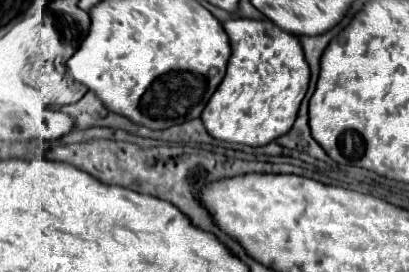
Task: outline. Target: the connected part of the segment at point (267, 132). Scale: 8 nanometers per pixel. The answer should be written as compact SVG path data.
M231 18L223 24L227 36L231 38L231 58L227 64L227 74L207 106L201 112L201 120L207 132L213 138L225 142L239 142L249 146L265 146L275 138L289 132L297 118L297 108L307 94L309 88L309 66L303 56L303 48L299 40L277 28L271 20L249 20L249 18Z

